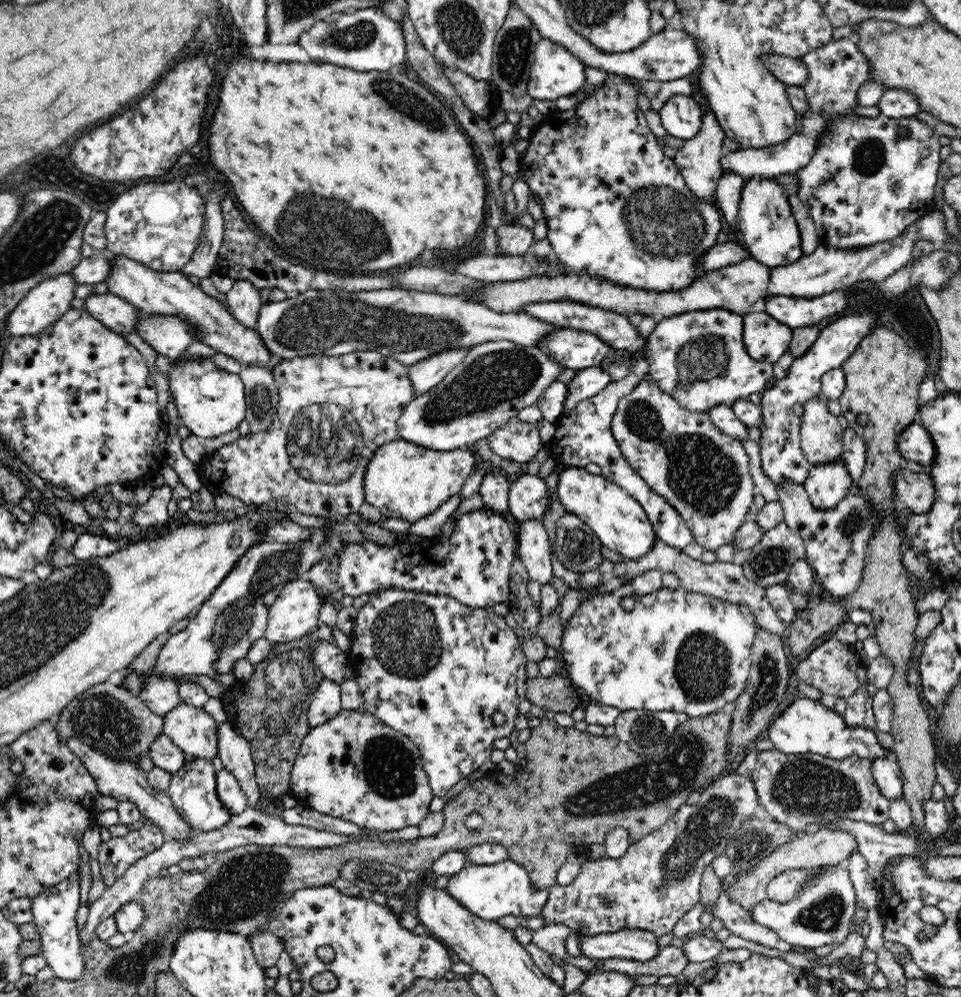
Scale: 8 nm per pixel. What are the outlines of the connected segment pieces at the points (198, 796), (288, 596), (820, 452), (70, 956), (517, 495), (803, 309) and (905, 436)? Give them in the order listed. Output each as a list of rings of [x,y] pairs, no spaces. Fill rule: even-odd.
[[[185,754],[184,764],[171,776],[169,787],[166,790],[178,814],[192,828],[201,830],[202,833],[224,826],[224,822],[228,822],[231,816],[216,795],[216,774],[210,759]]]
[[[306,577],[288,582],[276,597],[276,600],[271,604],[264,638],[267,638],[270,643],[290,642],[316,631],[320,625],[318,620],[320,607],[325,601],[326,599],[318,594],[315,586],[306,580]]]
[[[817,397],[804,403],[804,414],[800,417],[801,448],[807,461],[812,466],[822,463],[842,461],[843,458],[843,430],[838,420],[827,410]]]
[[[72,873],[68,878],[55,886],[44,890],[42,894],[32,899],[34,923],[40,933],[42,945],[41,954],[46,958],[47,966],[54,971],[58,979],[75,981],[86,974],[86,963],[82,957],[79,941],[79,930],[76,927],[76,913],[80,906],[80,877]]]
[[[520,473],[510,478],[511,486],[508,495],[508,511],[519,522],[540,520],[544,516],[548,494],[542,478]]]
[[[842,290],[811,299],[778,294],[764,298],[764,311],[776,321],[794,329],[818,324],[826,316],[840,312],[846,306],[846,298],[848,291],[844,293]]]
[[[917,422],[906,426],[899,435],[896,445],[904,462],[916,461],[930,468],[935,458],[935,449],[928,432]]]

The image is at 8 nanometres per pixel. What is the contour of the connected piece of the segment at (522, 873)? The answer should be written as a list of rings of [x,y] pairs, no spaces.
[[[509,858],[496,864],[467,864],[460,872],[449,877],[446,890],[461,906],[486,921],[498,921],[510,915],[523,919],[538,917],[549,900],[549,890],[536,889],[529,872]]]

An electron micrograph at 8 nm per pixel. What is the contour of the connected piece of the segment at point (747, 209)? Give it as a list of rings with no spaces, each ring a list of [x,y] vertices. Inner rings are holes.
[[[763,177],[748,179],[740,192],[740,201],[737,230],[750,258],[770,268],[796,262],[801,257],[800,236],[784,185]]]

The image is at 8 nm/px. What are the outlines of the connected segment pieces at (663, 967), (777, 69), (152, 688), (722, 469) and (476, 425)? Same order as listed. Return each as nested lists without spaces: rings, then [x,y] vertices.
[[[679,944],[676,948],[667,945],[650,961],[622,960],[608,958],[605,960],[604,971],[615,971],[624,974],[644,974],[644,976],[678,976],[682,973],[689,961]]]
[[[766,55],[765,57],[764,65],[772,71],[772,75],[787,86],[803,87],[808,82],[810,71],[802,59],[776,55]]]
[[[154,674],[144,675],[145,686],[136,698],[157,715],[168,714],[174,706],[180,704],[178,686],[170,677],[160,678]]]
[[[646,378],[646,380],[640,380],[636,384],[636,388],[628,394],[624,394],[620,400],[618,400],[618,407],[616,408],[615,416],[612,418],[611,432],[613,439],[618,446],[618,450],[626,459],[626,462],[632,466],[632,469],[648,484],[648,487],[660,497],[666,499],[668,504],[672,505],[678,514],[686,521],[686,524],[693,532],[695,542],[700,544],[705,550],[715,551],[720,549],[720,546],[731,544],[735,538],[735,532],[740,528],[740,525],[747,520],[746,512],[748,508],[753,506],[754,492],[752,492],[755,484],[752,480],[752,476],[749,472],[748,456],[741,444],[736,438],[731,435],[726,435],[722,430],[718,429],[708,418],[706,413],[692,412],[686,407],[682,407],[680,403],[667,392],[664,392],[655,380]]]
[[[508,340],[476,345],[440,384],[408,403],[398,422],[399,439],[442,452],[467,448],[469,444],[474,445],[474,442],[486,439],[500,426],[517,417],[520,410],[536,405],[536,400],[542,396],[544,388],[556,380],[558,372],[562,369],[538,347],[518,345]]]

